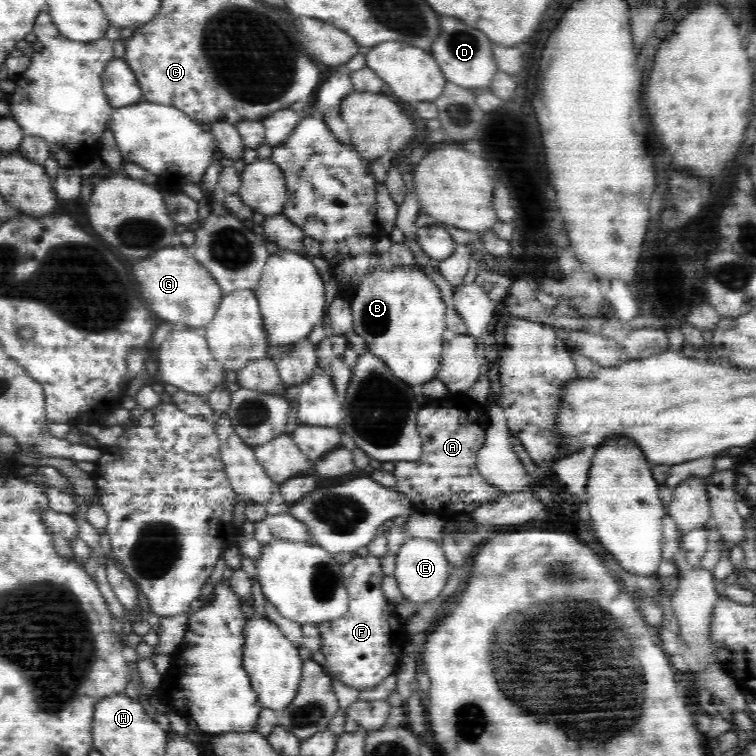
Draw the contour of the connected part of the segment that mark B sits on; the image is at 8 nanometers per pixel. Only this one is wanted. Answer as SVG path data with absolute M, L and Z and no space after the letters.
M418 265L395 267L374 267L364 278L349 300L352 319L354 319L354 333L364 339L370 353L384 361L392 373L403 382L412 386L422 386L436 378L439 369L443 347L448 333L446 321L447 303L440 295L440 289L432 279L420 271Z

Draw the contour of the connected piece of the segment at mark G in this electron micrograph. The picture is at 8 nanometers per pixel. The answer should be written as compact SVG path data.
M184 246L162 248L154 256L136 262L132 272L140 286L140 297L154 318L178 322L178 326L204 329L214 319L224 295L210 271L198 264Z

